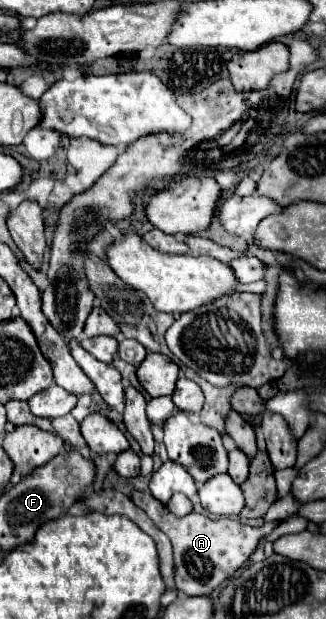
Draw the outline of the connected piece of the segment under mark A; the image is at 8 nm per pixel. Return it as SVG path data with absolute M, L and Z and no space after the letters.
M132 491L132 501L144 509L144 513L156 523L160 531L164 531L174 547L174 565L178 591L190 597L208 595L216 587L220 587L238 567L242 567L248 557L254 553L258 539L268 533L266 527L250 527L230 518L210 519L200 513L188 513L186 517L172 515L166 505L156 501L150 493Z

